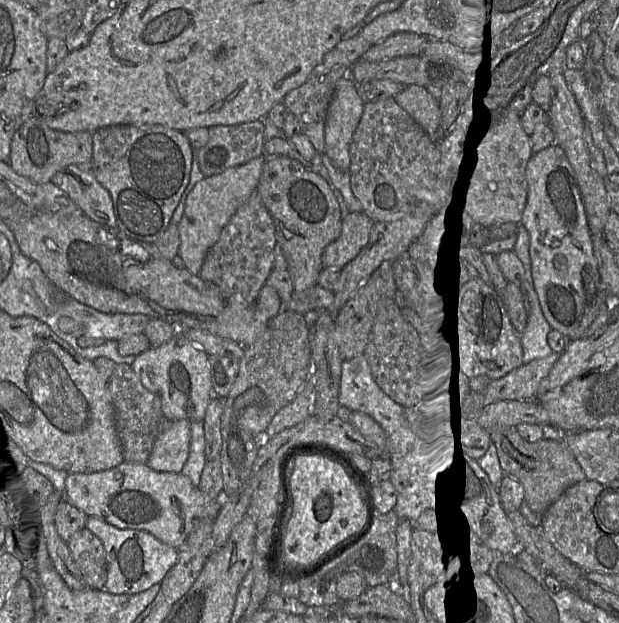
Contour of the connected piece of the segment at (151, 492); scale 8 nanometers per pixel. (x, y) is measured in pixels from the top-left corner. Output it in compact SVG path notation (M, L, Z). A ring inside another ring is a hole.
M122 462L118 466L103 471L96 471L96 472L72 472L68 473L65 479L65 489L64 489L64 497L62 499L66 499L70 502L73 506L77 507L81 511L83 511L87 516L94 516L100 518L109 524L112 524L121 529L137 529L143 530L150 534L152 534L157 539L161 540L162 542L171 545L177 549L179 549L186 541L190 533L196 528L196 526L202 520L215 520L218 513L220 512L222 501L216 500L205 493L203 493L199 487L194 486L191 480L181 474L181 473L170 473L170 472L158 472L151 469L146 463L133 463L133 462Z

